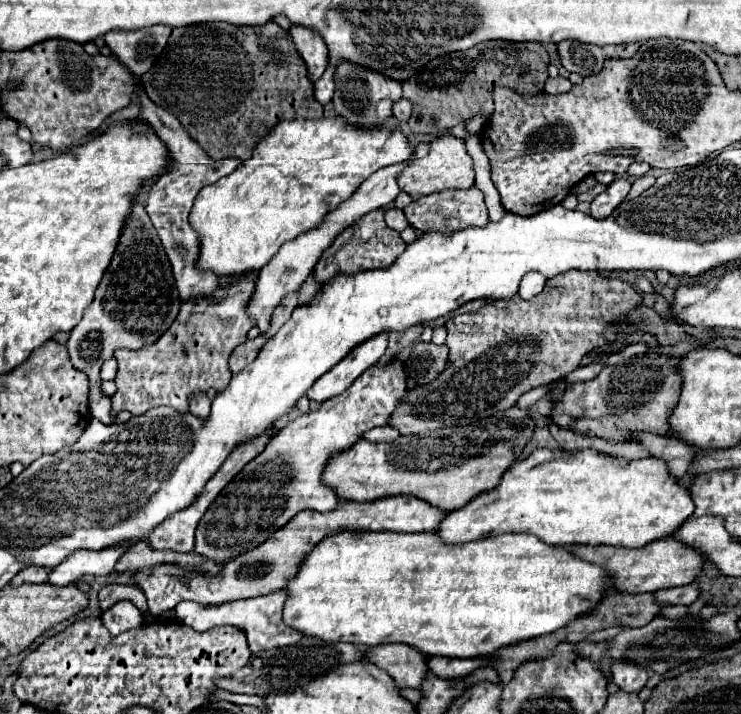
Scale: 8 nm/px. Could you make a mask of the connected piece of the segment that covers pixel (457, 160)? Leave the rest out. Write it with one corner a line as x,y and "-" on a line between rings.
452,135
436,137
430,143
430,153
426,157
414,159
404,167
404,171
398,175
398,185
412,199
444,189
470,189
474,185
474,169
472,169
472,157
466,153
464,141

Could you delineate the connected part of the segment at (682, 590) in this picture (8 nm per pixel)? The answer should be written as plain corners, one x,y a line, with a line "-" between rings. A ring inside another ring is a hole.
690,583
684,587
676,587
676,589
664,589
654,593
654,597
658,597
660,603
672,603
672,605
692,605
700,595
700,585
698,583

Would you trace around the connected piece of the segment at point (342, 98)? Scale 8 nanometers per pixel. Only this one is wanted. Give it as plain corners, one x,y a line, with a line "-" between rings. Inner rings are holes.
350,61
338,63
334,81
336,81
336,91
332,103
336,107
336,115
352,125
364,125
364,127
382,125
388,117
392,117
392,103
402,97
402,87
398,81
388,79
386,75
380,75
372,69
366,69

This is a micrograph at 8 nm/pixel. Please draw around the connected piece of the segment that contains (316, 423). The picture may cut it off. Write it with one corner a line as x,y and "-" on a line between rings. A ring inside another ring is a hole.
394,359
388,365
366,369
348,391
322,403
320,409
296,417
290,425
280,429
266,449
250,461
208,507
196,527
194,551
216,563
224,563
264,543
300,511
332,511
338,505
338,497
320,481
326,459
352,447
362,431
386,425
386,419
392,415
404,393
406,375
402,371
402,361

